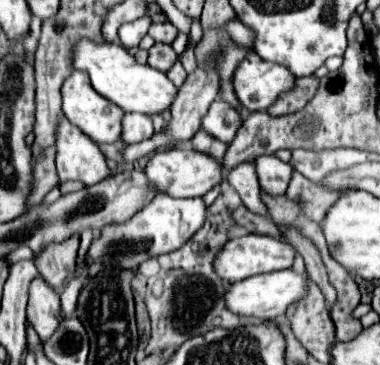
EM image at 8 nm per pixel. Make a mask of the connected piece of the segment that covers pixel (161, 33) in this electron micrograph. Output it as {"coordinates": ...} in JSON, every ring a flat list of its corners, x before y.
{"coordinates":[[152,22,150,28,148,28,148,34,156,40,156,42,168,42,172,44,172,40,176,38,176,28,170,24,170,22,162,22,162,24,156,24]]}

